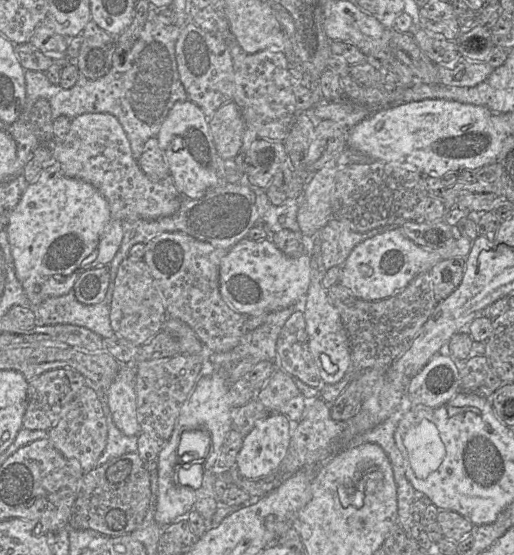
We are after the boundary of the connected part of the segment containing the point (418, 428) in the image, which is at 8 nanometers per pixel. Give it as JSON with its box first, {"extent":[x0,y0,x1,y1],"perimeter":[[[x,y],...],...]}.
{"extent":[403,419,445,478],"perimeter":[[[423,419],[410,427],[404,435],[403,443],[408,453],[408,460],[414,476],[425,478],[430,476],[442,456],[445,447],[435,424],[428,419]]]}

